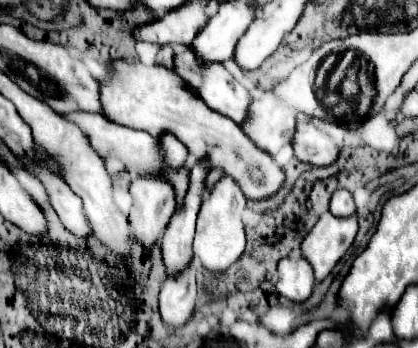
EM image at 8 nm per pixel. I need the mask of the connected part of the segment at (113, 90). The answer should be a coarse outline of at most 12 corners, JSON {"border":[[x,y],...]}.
{"border":[[114,62],[112,122],[172,132],[248,200],[286,176],[238,124],[164,66]]}

